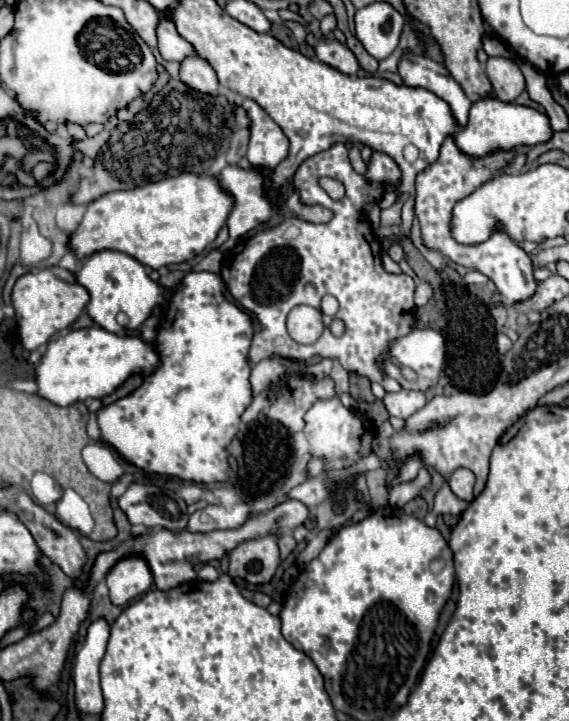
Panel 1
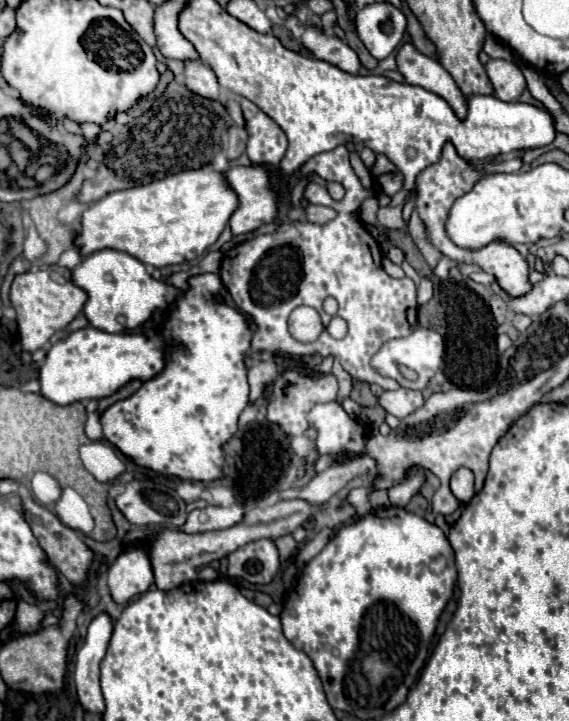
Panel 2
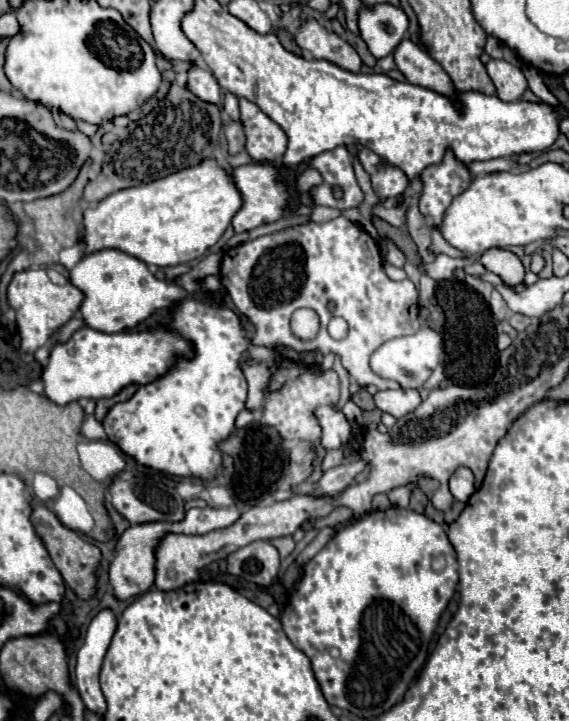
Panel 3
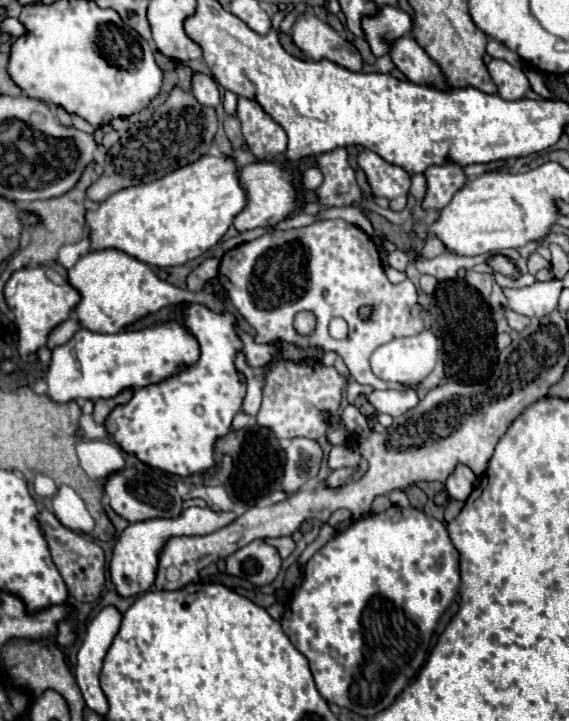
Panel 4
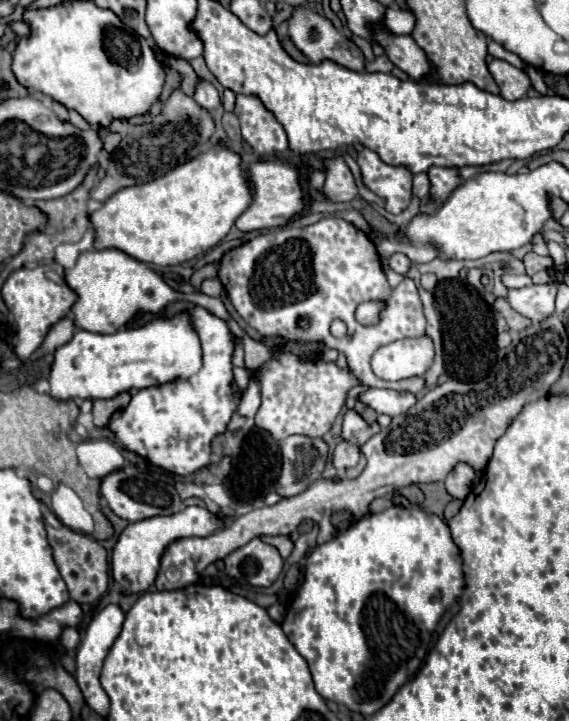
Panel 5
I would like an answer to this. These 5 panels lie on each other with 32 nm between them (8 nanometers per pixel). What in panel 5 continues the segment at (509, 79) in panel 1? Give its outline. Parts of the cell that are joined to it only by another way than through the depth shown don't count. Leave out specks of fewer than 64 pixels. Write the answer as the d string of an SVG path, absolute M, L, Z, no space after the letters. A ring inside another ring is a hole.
M492 60L488 64L488 70L500 88L502 98L518 100L518 98L526 96L526 92L530 88L530 80L524 70L514 68L512 64L508 64L504 60Z

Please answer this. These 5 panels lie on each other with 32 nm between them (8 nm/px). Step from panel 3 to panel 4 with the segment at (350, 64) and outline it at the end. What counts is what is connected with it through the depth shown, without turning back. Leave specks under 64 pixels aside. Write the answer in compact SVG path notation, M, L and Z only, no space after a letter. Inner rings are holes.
M302 12L298 16L292 28L292 38L302 52L312 56L312 60L326 58L346 70L362 70L362 58L358 50L310 12Z

